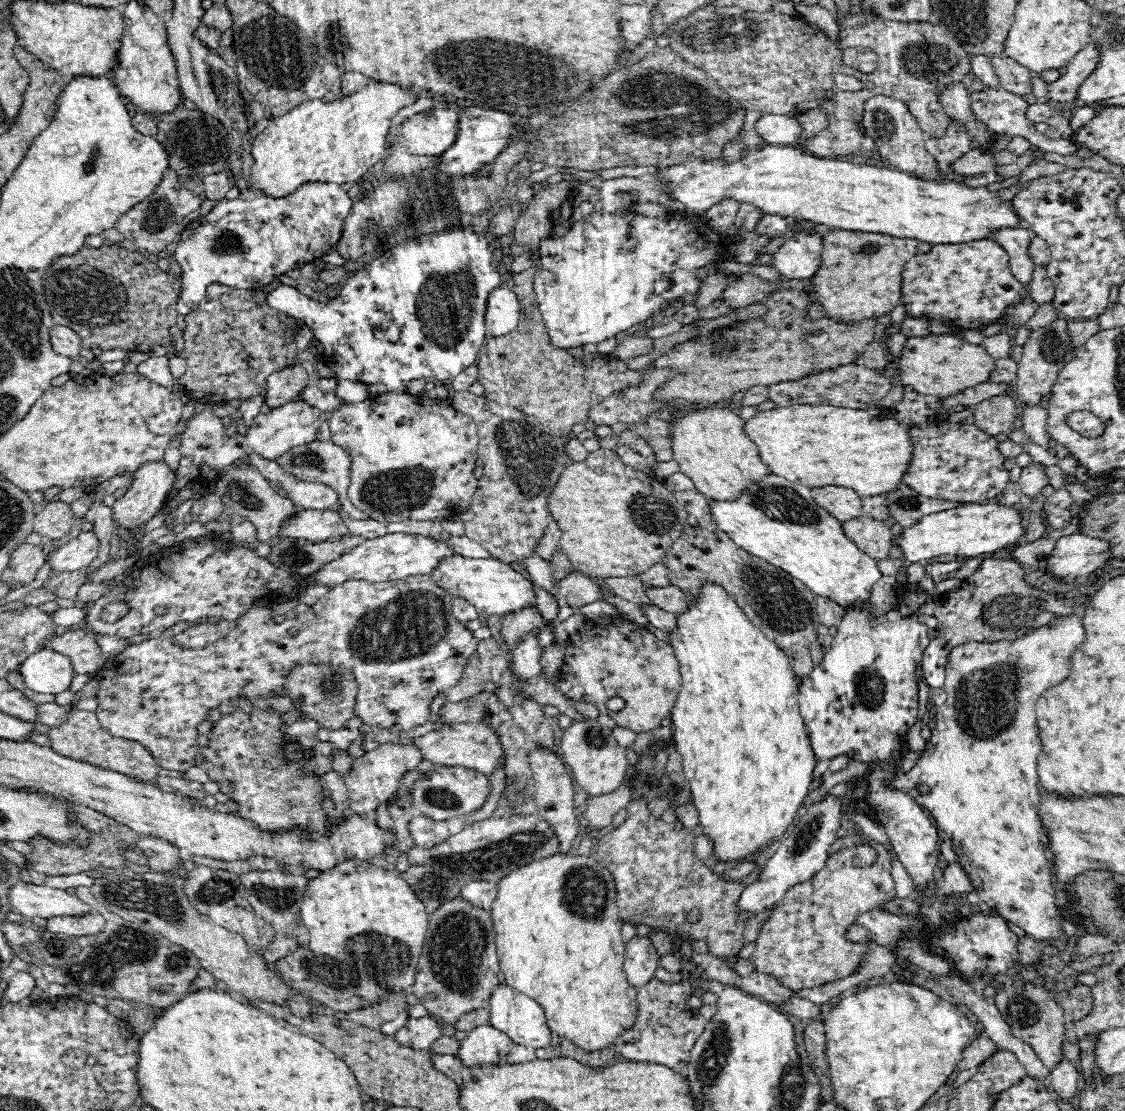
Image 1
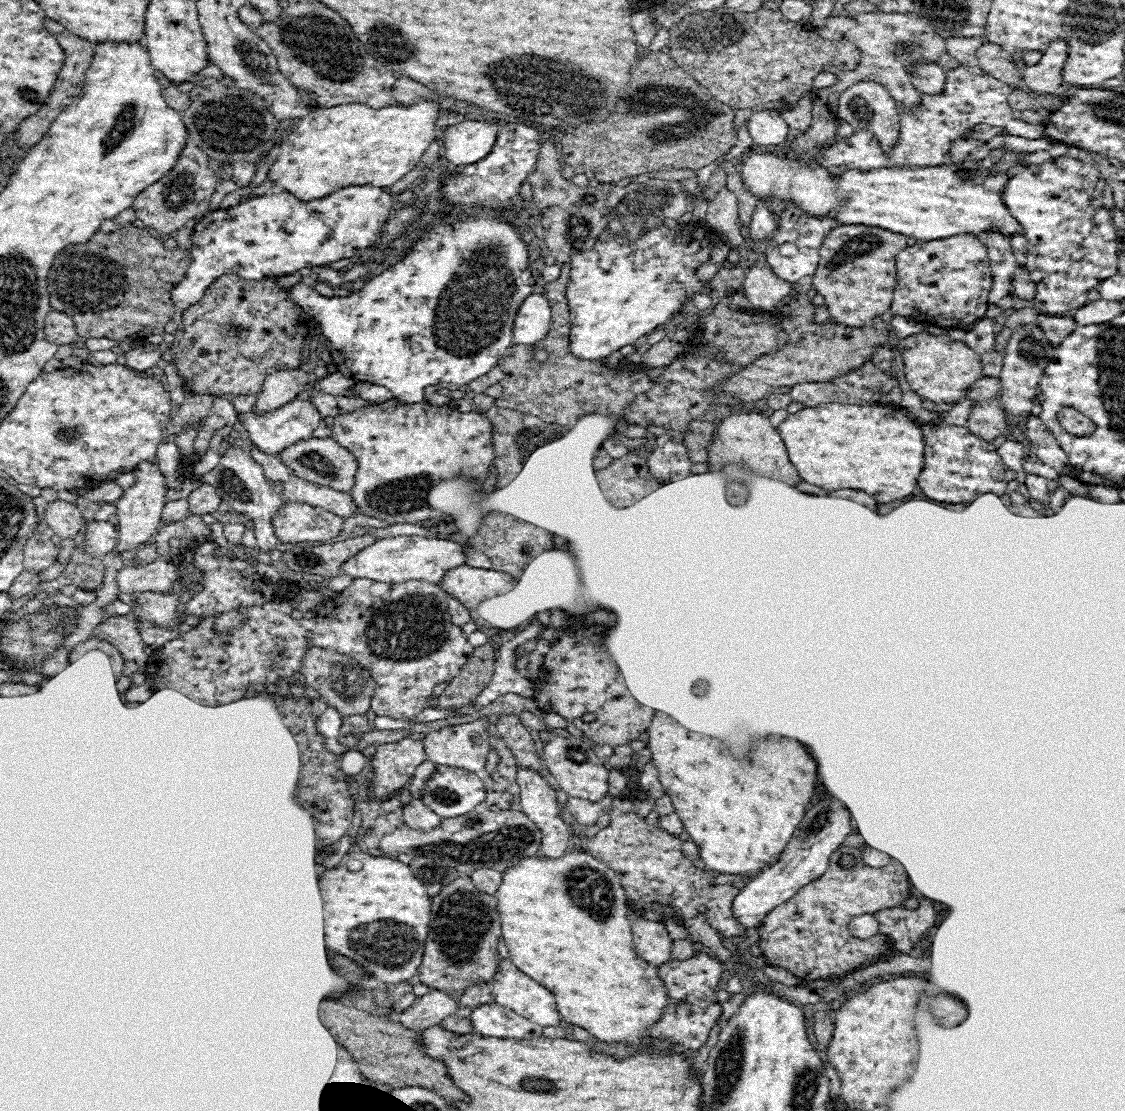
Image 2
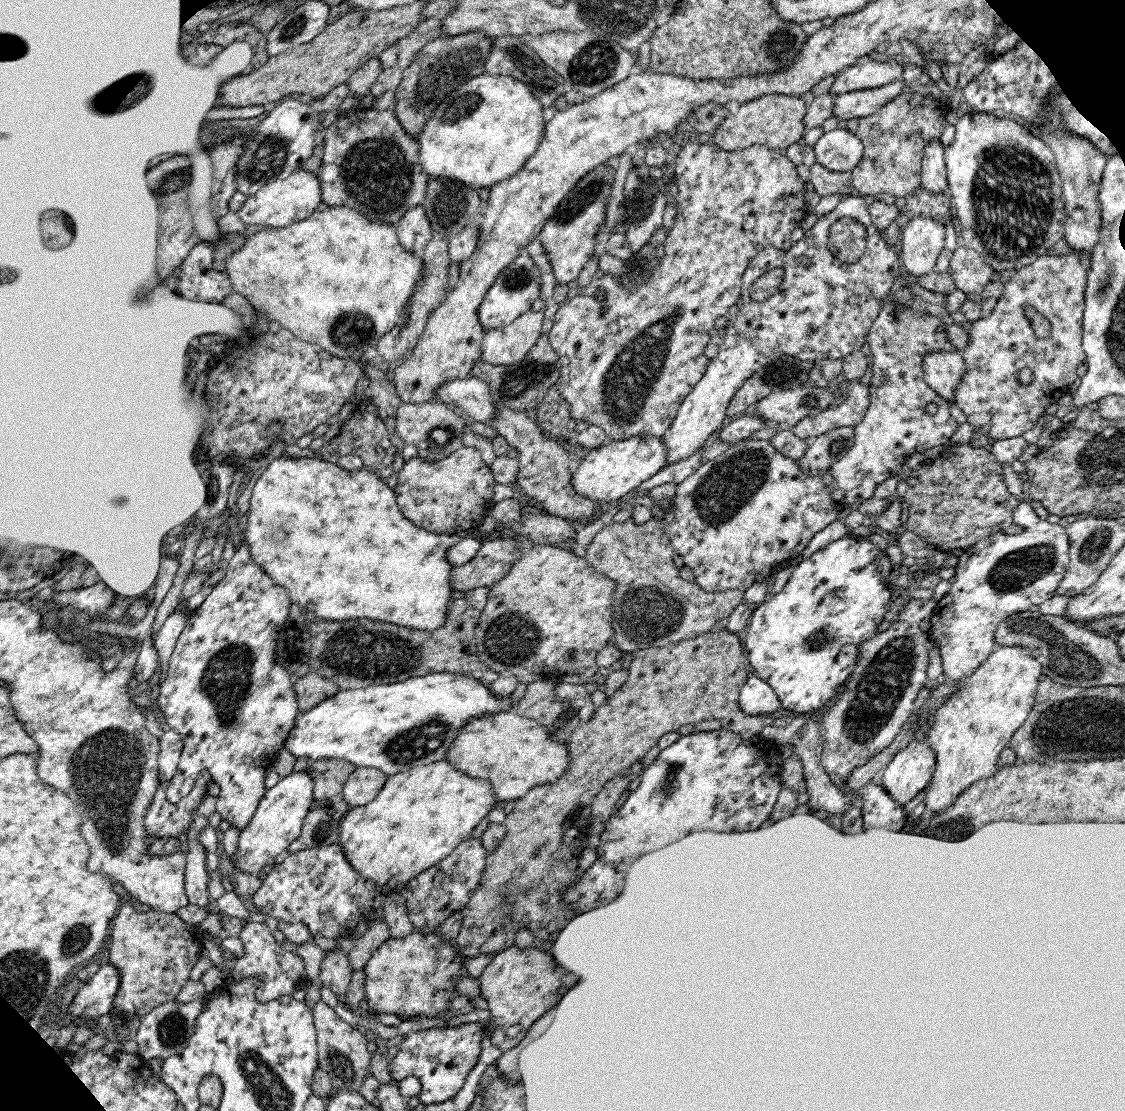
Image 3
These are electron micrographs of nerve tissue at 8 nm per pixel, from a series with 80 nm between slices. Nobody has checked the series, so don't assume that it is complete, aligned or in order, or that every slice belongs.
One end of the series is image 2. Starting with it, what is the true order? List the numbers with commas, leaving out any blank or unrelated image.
2, 1, 3

